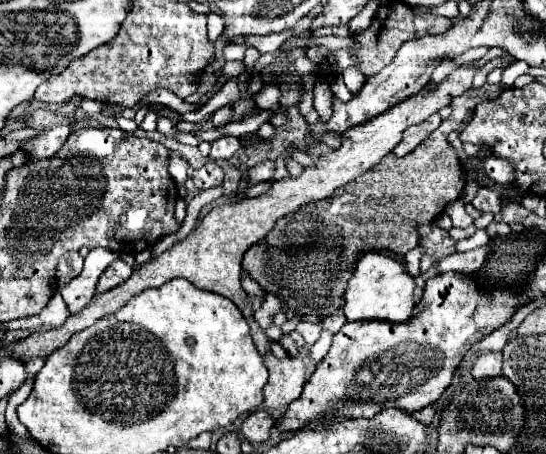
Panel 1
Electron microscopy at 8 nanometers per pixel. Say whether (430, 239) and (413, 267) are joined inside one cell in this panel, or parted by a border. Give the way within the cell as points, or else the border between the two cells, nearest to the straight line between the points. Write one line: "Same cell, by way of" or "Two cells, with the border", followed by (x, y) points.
Two cells, with the border (419, 245), (422, 245), (424, 249), (423, 258), (421, 259), (420, 264), (421, 274)

